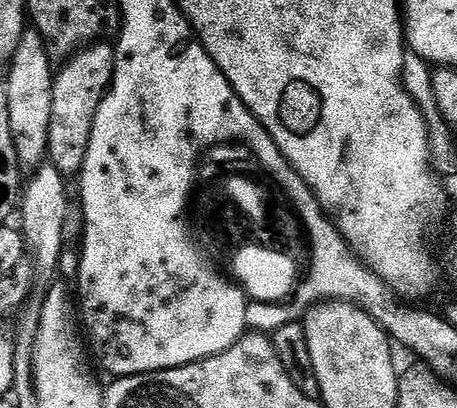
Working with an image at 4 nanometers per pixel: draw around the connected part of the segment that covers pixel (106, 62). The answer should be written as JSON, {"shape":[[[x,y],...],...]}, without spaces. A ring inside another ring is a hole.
{"shape":[[[96,44],[80,51],[74,58],[66,63],[63,71],[55,74],[53,84],[53,112],[49,120],[49,144],[47,145],[47,158],[50,165],[57,168],[65,176],[82,175],[85,158],[89,152],[89,140],[93,132],[93,124],[101,104],[105,100],[111,82],[115,79],[115,48],[111,44]]]}

